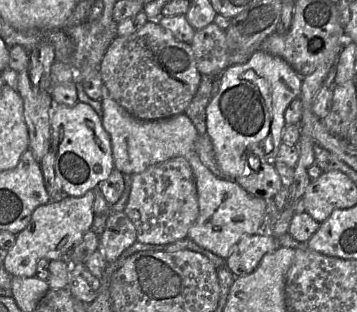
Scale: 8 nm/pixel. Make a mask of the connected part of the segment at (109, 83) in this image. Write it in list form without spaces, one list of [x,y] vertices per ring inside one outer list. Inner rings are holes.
[[[148,21],[140,30],[128,36],[116,36],[107,48],[100,65],[103,84],[109,95],[129,114],[140,120],[159,120],[184,113],[201,80],[191,45],[175,39],[157,21]]]

